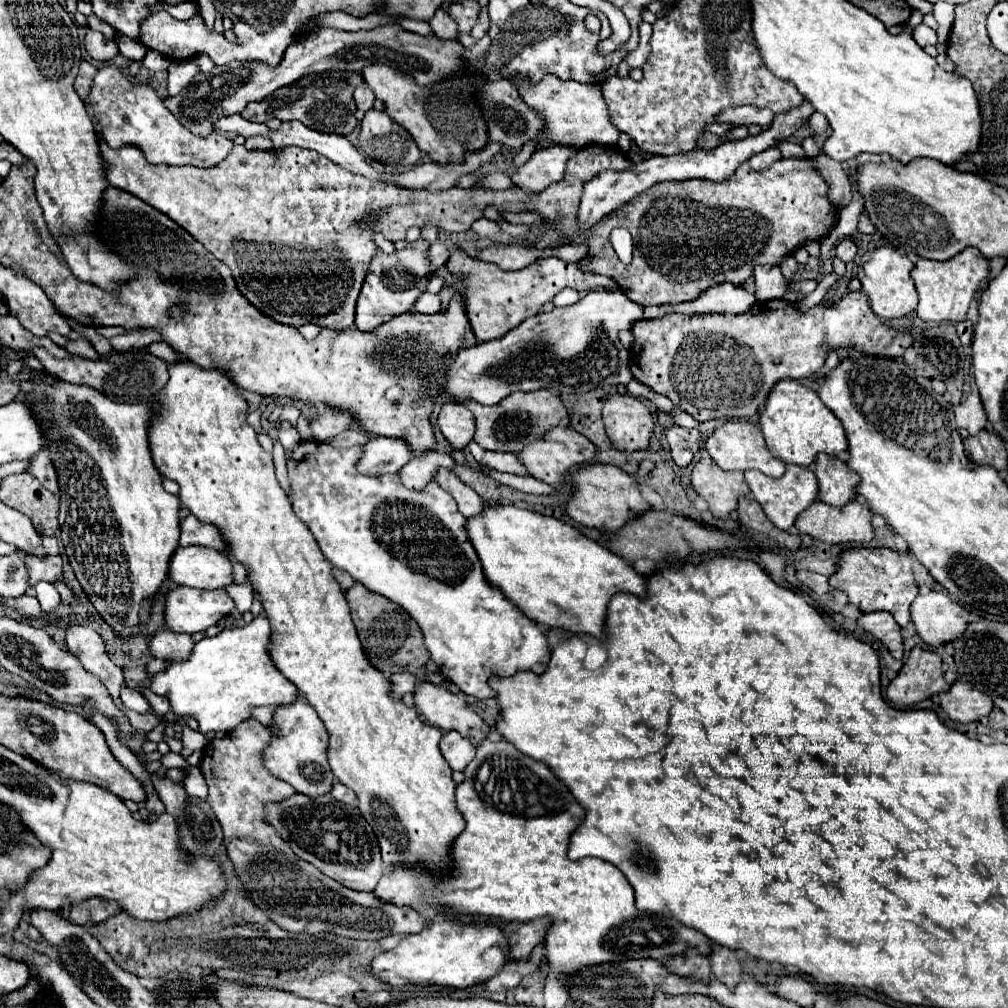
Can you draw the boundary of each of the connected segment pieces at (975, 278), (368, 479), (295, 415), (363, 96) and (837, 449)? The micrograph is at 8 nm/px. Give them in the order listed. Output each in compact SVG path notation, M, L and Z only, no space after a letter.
M965 248L963 252L959 252L957 256L953 256L947 262L935 262L935 260L921 258L911 272L911 278L919 292L917 316L927 322L965 320L969 304L975 298L981 282L987 276L989 276L989 260L985 256L981 256L981 252L977 252L977 248Z
M315 440L287 450L293 510L311 530L325 558L333 566L349 572L371 592L379 592L401 604L421 626L425 646L439 672L457 684L461 692L475 698L493 698L495 692L489 686L491 676L507 678L521 670L543 674L551 658L547 632L487 582L479 556L465 532L467 518L457 510L453 496L437 482L431 482L423 492L415 492L407 490L397 474L363 476L355 468L361 450L361 446L337 450Z
M285 405L283 407L282 414L276 420L275 426L278 428L281 423L288 422L291 426L296 427L297 420L300 416L299 409L292 405Z
M363 84L363 86L359 86L359 88L355 88L353 98L355 98L355 104L357 104L357 108L359 108L359 110L367 112L367 110L371 110L371 108L373 108L375 96L373 96L373 90L371 90L371 88L367 88L365 84Z
M783 380L775 384L767 398L765 410L759 414L759 424L773 456L787 464L811 466L819 452L837 456L847 450L847 436L841 420L821 402L815 390L795 380Z

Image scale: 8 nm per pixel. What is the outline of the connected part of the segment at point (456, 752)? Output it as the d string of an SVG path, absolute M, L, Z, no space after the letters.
M451 730L441 738L441 754L453 770L463 770L475 756L475 748L459 732Z

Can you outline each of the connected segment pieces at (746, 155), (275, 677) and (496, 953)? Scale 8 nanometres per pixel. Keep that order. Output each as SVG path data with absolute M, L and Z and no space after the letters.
M807 100L797 106L791 108L789 112L777 114L775 122L771 124L769 130L763 130L759 136L747 136L745 140L737 140L737 142L725 142L713 150L691 150L685 154L677 154L677 156L649 156L643 162L633 164L627 170L601 170L597 176L593 176L583 190L581 202L579 202L579 230L587 230L593 224L597 224L605 214L615 212L621 204L633 200L633 196L639 196L641 192L645 192L649 186L657 184L657 182L665 182L665 180L689 180L689 178L709 178L709 180L725 180L729 176L733 176L735 168L749 160L753 154L759 154L771 146L775 146L777 142L785 140L791 136L793 130L797 130L799 126L803 126L809 116L815 112L813 106L807 104Z
M263 614L253 618L253 622L247 626L229 628L217 636L203 638L195 644L187 662L169 662L165 672L155 674L151 680L151 690L169 698L171 710L177 716L193 714L203 734L211 730L229 732L237 724L249 720L253 708L267 704L293 704L299 696L297 686L273 664L269 640L271 626Z
M433 922L419 934L405 936L393 950L381 952L373 962L373 974L397 988L405 984L435 984L445 988L469 988L493 978L507 962L507 938L497 924L465 926L459 922Z

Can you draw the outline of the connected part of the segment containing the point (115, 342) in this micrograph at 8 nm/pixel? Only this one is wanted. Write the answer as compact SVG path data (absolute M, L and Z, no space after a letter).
M131 330L123 336L111 338L110 345L115 352L129 352L129 350L141 350L147 348L151 342L161 342L163 336L157 330Z

